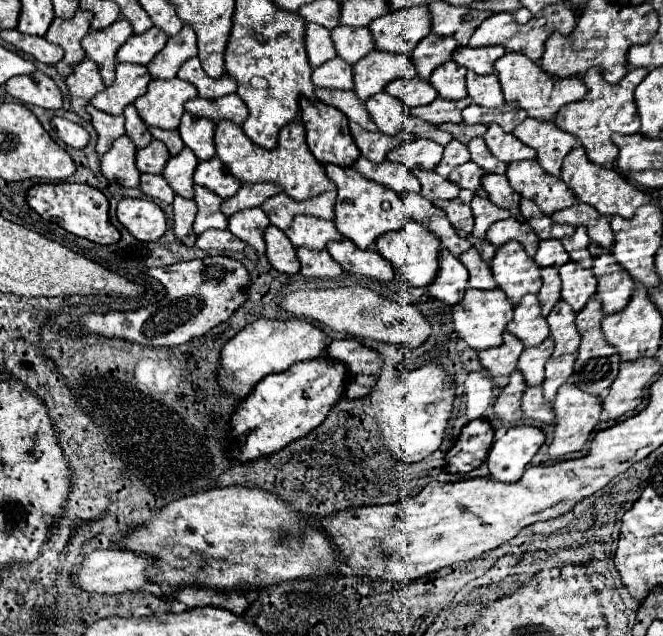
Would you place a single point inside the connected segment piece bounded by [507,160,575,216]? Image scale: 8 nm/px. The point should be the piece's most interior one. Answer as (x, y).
(550, 192)

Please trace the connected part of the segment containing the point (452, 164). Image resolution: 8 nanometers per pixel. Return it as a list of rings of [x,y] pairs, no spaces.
[[[451,140],[447,146],[445,146],[445,154],[443,154],[443,160],[437,164],[435,172],[441,174],[441,176],[447,176],[453,168],[461,166],[469,162],[469,150],[465,144],[457,142],[457,140]]]

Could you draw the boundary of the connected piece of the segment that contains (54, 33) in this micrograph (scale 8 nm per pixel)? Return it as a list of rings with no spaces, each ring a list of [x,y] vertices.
[[[77,10],[75,16],[69,20],[55,18],[45,34],[45,38],[49,42],[53,42],[65,50],[63,60],[55,64],[57,72],[63,78],[67,78],[73,72],[73,66],[77,66],[77,62],[85,60],[85,52],[81,48],[81,38],[85,34],[89,34],[91,18],[93,18],[93,14],[89,14],[87,10]]]

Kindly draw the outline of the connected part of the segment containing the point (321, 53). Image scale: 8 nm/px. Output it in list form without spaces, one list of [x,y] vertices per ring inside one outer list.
[[[315,22],[307,24],[305,32],[305,44],[307,44],[307,56],[313,68],[325,64],[327,60],[335,58],[335,46],[331,40],[331,30],[325,30],[323,26],[317,26]]]

